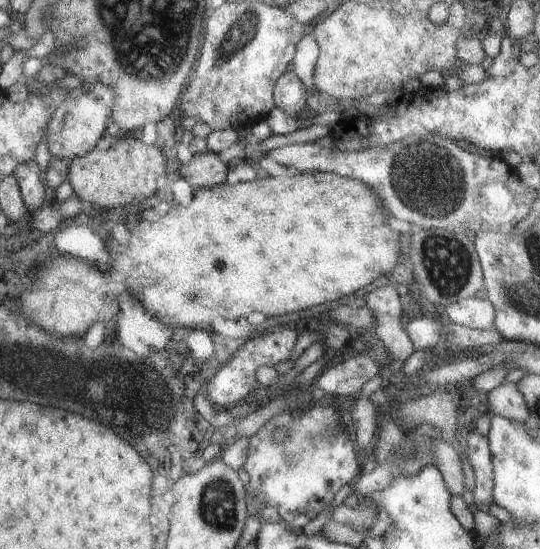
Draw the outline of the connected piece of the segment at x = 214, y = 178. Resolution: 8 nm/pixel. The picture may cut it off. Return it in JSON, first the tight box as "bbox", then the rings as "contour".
{"bbox":[179,151,227,189],"contour":[[[202,151],[179,167],[179,177],[185,179],[195,189],[219,185],[225,179],[227,165],[211,151]]]}

